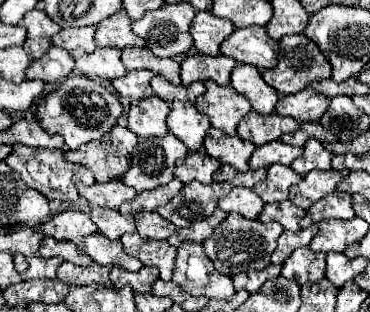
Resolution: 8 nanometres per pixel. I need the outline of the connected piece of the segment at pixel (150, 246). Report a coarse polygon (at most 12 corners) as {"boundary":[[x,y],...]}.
{"boundary":[[137,232],[121,236],[123,250],[157,266],[169,282],[177,248],[167,240],[145,240]]}

